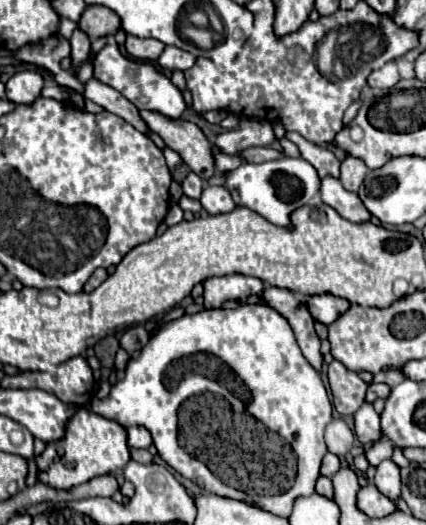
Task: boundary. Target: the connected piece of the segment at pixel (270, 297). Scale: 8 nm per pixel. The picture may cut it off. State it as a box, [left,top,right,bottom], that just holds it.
[261,286,323,370]

